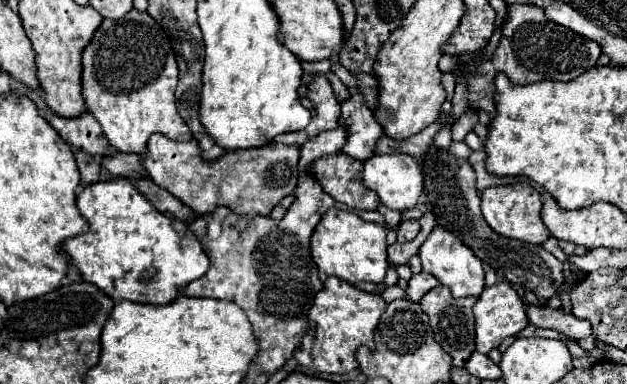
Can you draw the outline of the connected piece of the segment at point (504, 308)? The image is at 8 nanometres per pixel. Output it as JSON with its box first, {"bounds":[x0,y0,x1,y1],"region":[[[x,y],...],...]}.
{"bounds":[473,281,529,353],"region":[[[507,281],[495,283],[493,287],[485,287],[477,303],[473,305],[473,311],[475,311],[473,313],[475,315],[475,343],[477,343],[477,351],[483,349],[483,353],[489,353],[493,347],[499,347],[499,343],[505,337],[515,337],[521,329],[529,325],[521,297]]]}

